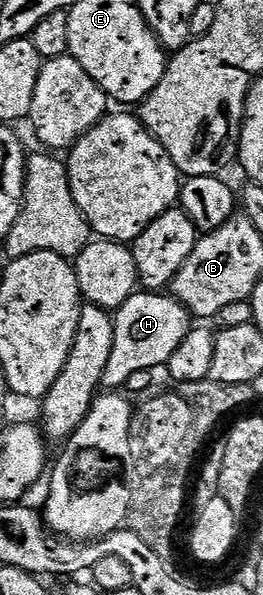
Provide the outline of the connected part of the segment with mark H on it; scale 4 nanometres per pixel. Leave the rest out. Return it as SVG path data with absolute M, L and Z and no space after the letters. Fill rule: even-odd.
M164 292L131 294L115 311L114 321L114 352L110 352L110 364L106 364L102 383L103 389L108 392L127 387L134 372L167 367L170 356L174 356L178 344L186 340L188 331L194 326L194 318L189 314L188 307Z

